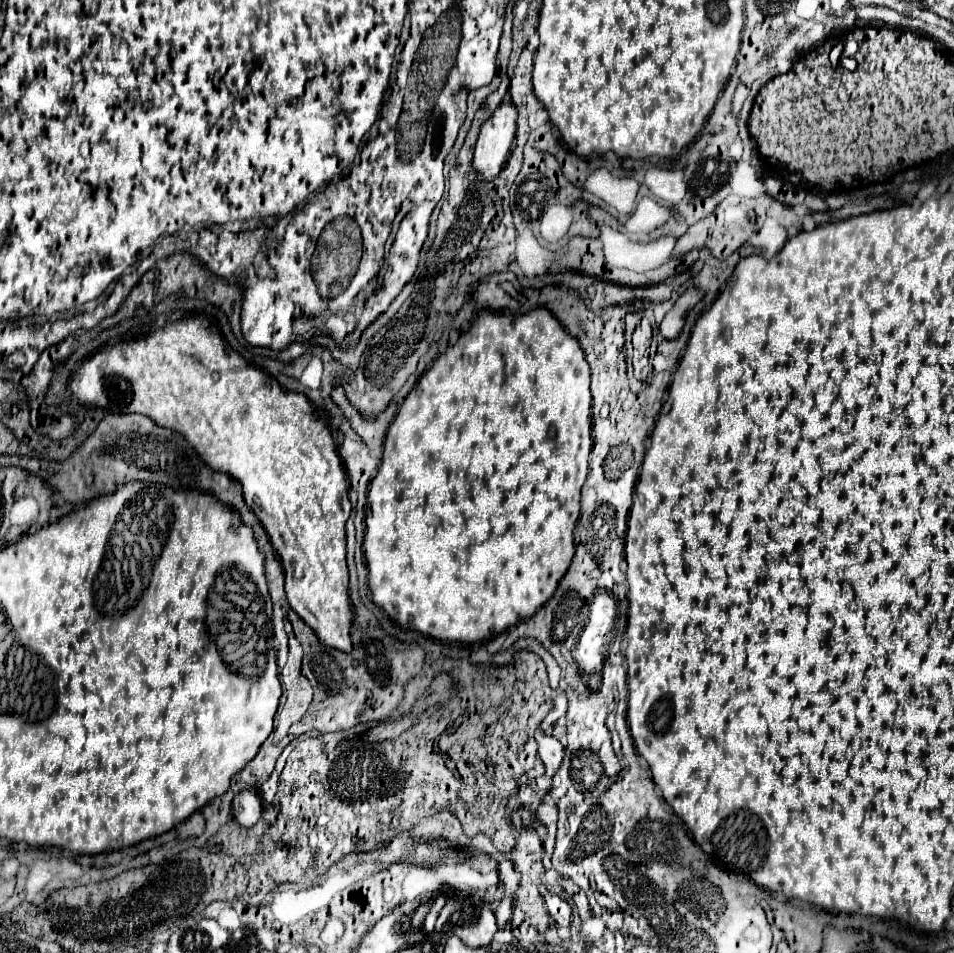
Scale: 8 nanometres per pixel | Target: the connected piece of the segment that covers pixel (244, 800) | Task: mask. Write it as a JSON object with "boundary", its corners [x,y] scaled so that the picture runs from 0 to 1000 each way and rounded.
{"boundary":[[[255,829],[246,835],[244,858],[248,860],[251,867],[255,867],[255,869],[267,867],[269,860],[274,858],[274,852],[276,852],[276,844],[267,829]]]}

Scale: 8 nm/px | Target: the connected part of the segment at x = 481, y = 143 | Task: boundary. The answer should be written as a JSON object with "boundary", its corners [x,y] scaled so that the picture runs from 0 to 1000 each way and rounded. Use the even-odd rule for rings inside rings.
{"boundary":[[[527,107],[523,115],[510,126],[510,130],[506,130],[496,164],[496,176],[506,191],[521,187],[527,178],[540,145],[540,128],[540,111],[536,107]]]}

